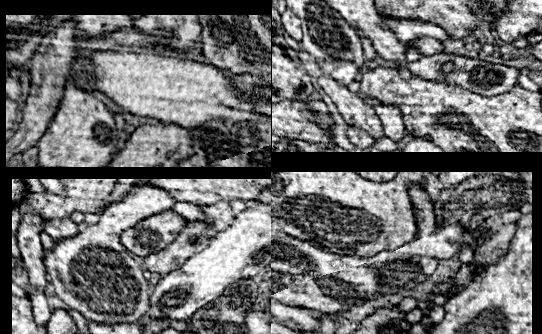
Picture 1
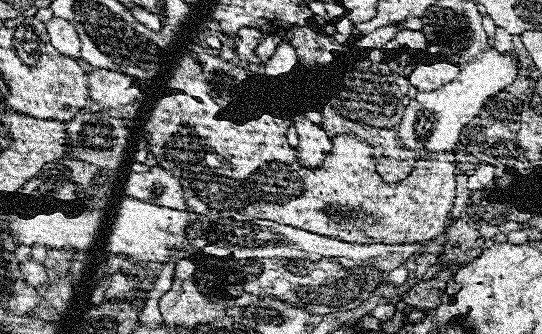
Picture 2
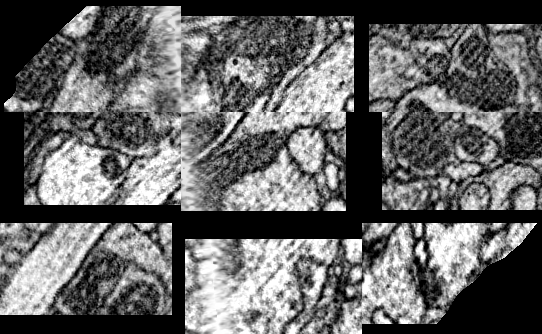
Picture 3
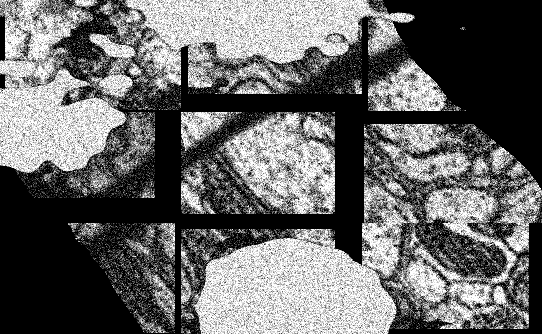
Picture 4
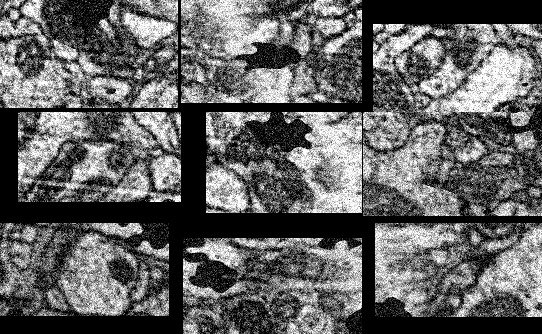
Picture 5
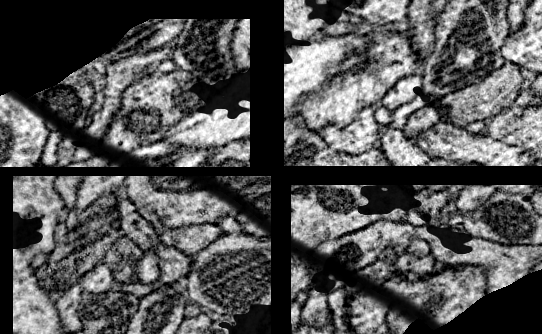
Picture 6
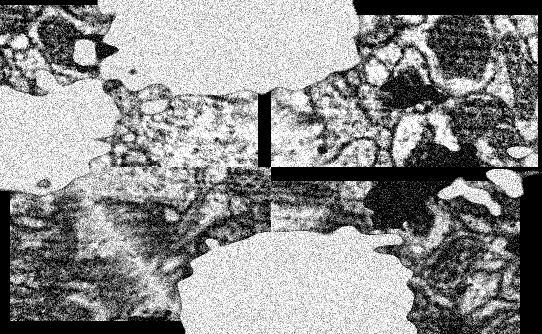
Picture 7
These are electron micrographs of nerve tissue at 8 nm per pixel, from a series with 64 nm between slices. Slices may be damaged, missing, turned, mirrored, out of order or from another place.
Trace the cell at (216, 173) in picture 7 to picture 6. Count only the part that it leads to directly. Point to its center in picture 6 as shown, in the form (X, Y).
(98, 280)

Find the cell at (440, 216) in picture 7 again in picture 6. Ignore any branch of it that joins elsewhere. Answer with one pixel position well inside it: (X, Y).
(359, 135)

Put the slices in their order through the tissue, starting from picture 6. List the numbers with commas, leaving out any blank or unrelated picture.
6, 1, 5, 2, 3, 4, 7

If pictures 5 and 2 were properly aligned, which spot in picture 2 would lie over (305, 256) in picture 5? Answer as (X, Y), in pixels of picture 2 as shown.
(274, 231)

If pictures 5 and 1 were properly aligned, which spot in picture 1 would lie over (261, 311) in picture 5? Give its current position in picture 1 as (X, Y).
(222, 134)

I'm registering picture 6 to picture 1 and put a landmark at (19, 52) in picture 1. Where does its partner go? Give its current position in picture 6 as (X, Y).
(451, 22)

